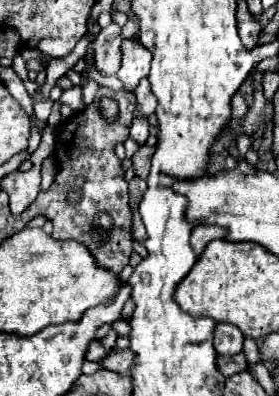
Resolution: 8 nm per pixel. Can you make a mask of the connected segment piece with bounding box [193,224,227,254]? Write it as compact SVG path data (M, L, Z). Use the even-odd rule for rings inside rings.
M197 226L193 230L193 248L197 254L201 254L205 250L205 244L209 244L215 238L225 238L227 230L219 228L219 226Z

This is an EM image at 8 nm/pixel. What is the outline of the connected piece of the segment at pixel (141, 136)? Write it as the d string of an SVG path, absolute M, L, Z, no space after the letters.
M135 118L133 124L131 124L129 138L133 138L139 146L143 146L147 142L147 136L149 136L149 122L147 122L147 118Z

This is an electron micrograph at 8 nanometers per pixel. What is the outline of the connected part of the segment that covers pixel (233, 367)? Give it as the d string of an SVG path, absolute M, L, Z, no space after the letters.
M241 352L239 356L219 356L217 354L217 368L223 376L233 376L241 370L247 368L247 360L245 360L245 354Z

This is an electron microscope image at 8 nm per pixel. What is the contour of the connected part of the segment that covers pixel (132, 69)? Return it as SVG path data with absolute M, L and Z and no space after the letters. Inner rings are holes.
M123 40L121 52L123 52L123 64L117 72L117 78L123 82L123 90L133 92L139 80L149 76L151 52L133 40Z

